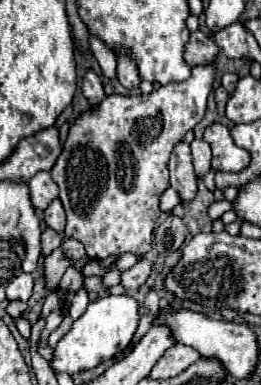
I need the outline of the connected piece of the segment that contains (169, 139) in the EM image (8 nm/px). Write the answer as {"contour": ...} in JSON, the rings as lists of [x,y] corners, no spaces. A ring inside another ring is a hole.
{"contour":[[[208,62],[194,66],[192,76],[186,82],[166,84],[150,94],[110,94],[74,120],[68,138],[64,140],[62,154],[52,168],[52,178],[60,188],[60,200],[68,214],[64,236],[80,240],[90,258],[102,260],[124,252],[144,256],[152,248],[152,232],[160,216],[160,196],[168,188],[170,154],[176,142],[180,142],[182,136],[204,118],[216,72],[214,62]]]}

